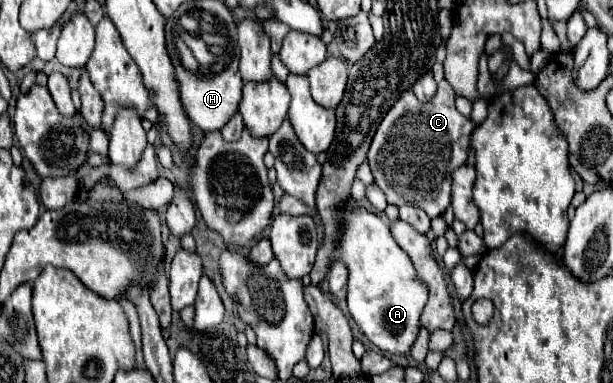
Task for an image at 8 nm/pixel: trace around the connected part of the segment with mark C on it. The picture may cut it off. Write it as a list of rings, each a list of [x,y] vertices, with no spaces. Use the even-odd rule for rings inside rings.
[[[442,80],[438,84],[438,92],[430,102],[418,102],[412,90],[406,90],[390,108],[390,112],[382,118],[370,150],[368,150],[368,164],[374,174],[374,182],[380,186],[380,190],[386,194],[388,204],[402,206],[412,204],[422,208],[430,218],[440,216],[450,206],[450,190],[452,190],[452,172],[454,168],[460,168],[468,160],[470,152],[470,132],[474,132],[476,124],[468,118],[464,118],[456,106],[454,106],[456,92],[452,86]],[[422,144],[450,144],[450,160],[444,156],[444,164],[438,164],[438,168],[426,168],[426,164],[420,164],[422,156]],[[396,166],[412,166],[418,170],[418,180],[408,180],[408,172],[396,172]]]

